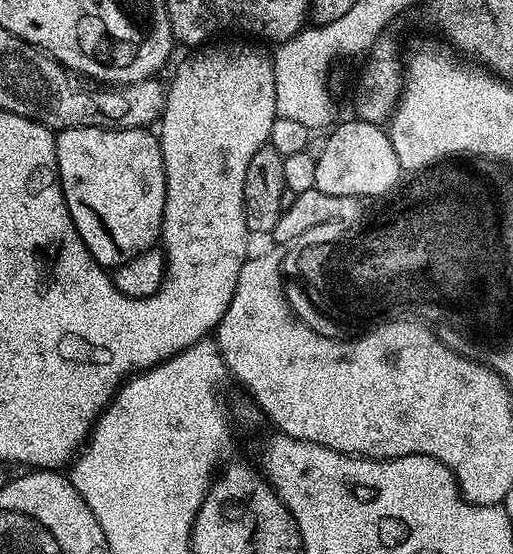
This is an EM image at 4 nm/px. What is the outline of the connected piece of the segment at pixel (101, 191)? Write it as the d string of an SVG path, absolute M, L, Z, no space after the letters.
M80 127L79 129L64 129L57 134L54 150L58 160L58 177L62 181L66 206L72 215L72 223L76 227L76 231L80 231L80 239L84 239L90 254L103 267L117 267L128 263L128 259L140 255L145 249L155 248L159 244L162 235L162 220L164 219L164 203L166 202L166 168L162 158L162 142L155 134L153 137L150 132L149 128L97 129L96 127Z

